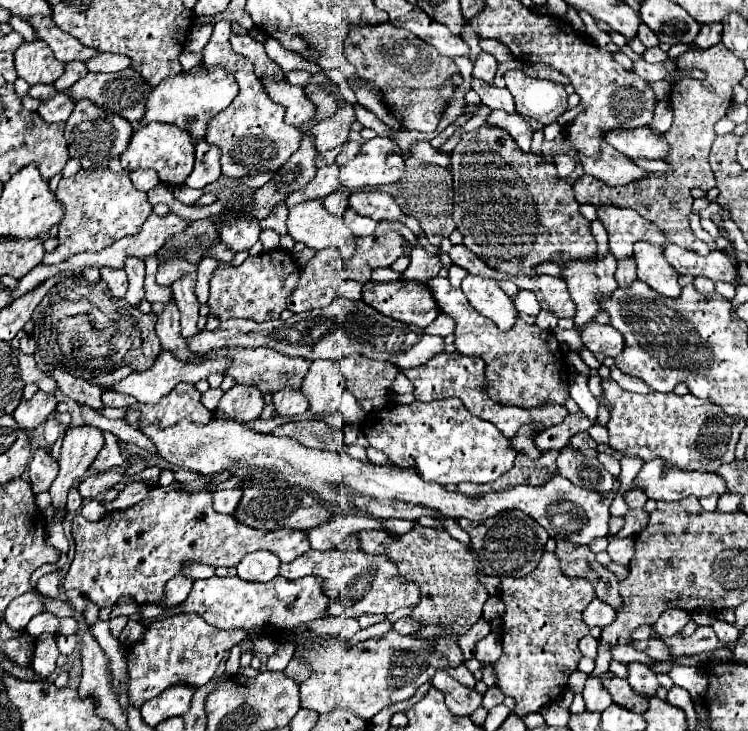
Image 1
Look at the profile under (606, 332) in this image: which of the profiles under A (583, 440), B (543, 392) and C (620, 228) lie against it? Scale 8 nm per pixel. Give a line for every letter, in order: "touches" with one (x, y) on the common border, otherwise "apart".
A: apart
B: apart
C: apart

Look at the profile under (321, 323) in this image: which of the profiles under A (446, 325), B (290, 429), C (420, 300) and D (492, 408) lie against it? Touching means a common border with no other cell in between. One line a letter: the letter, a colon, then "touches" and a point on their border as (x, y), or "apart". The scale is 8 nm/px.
A: touches (432, 334)
B: apart
C: touches (389, 316)
D: touches (425, 362)

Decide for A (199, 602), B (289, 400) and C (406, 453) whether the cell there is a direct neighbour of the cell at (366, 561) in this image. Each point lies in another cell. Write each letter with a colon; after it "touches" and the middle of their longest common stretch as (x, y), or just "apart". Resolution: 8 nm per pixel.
A: touches (312, 575)
B: apart
C: apart

